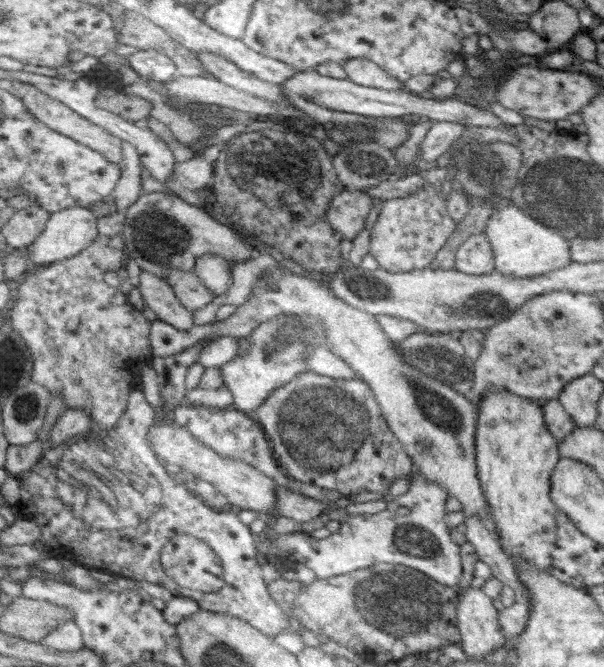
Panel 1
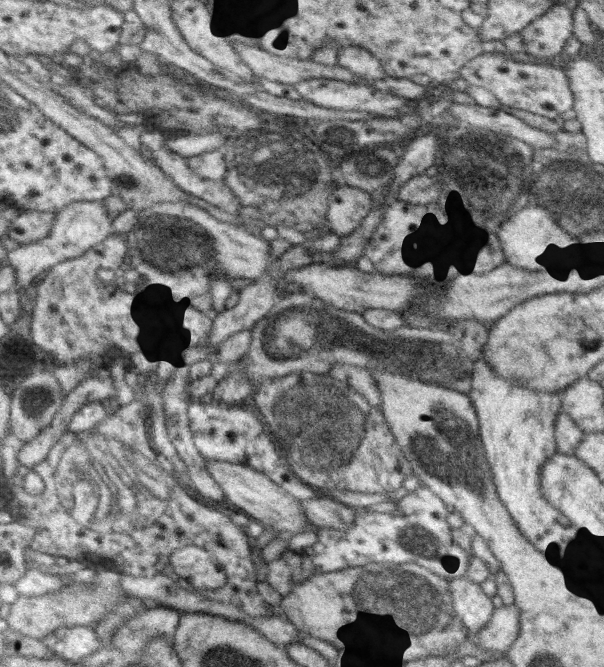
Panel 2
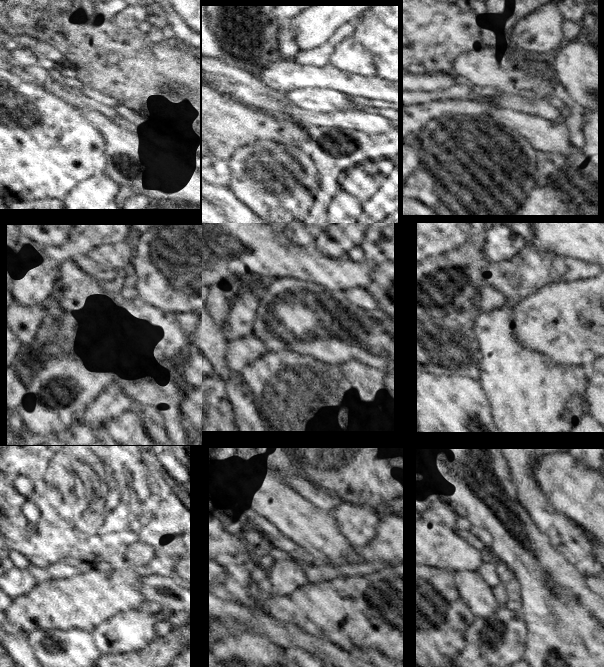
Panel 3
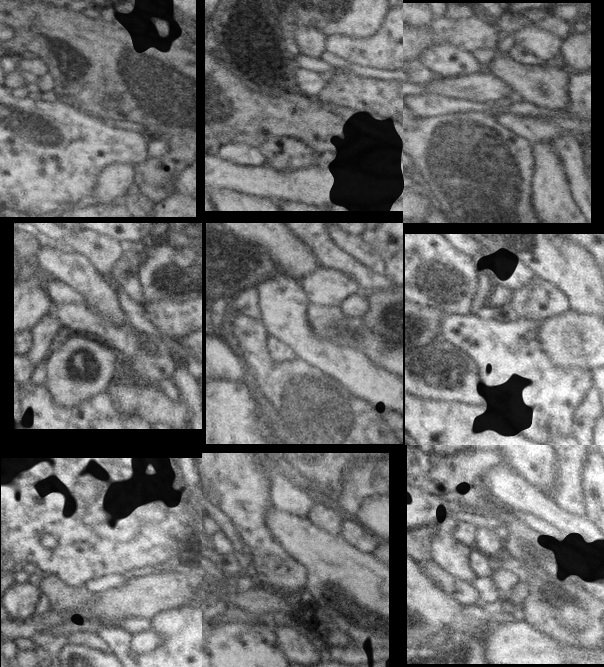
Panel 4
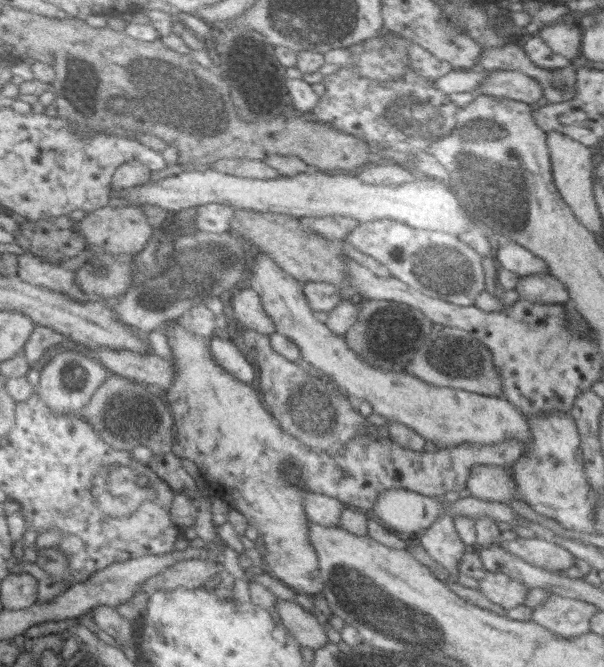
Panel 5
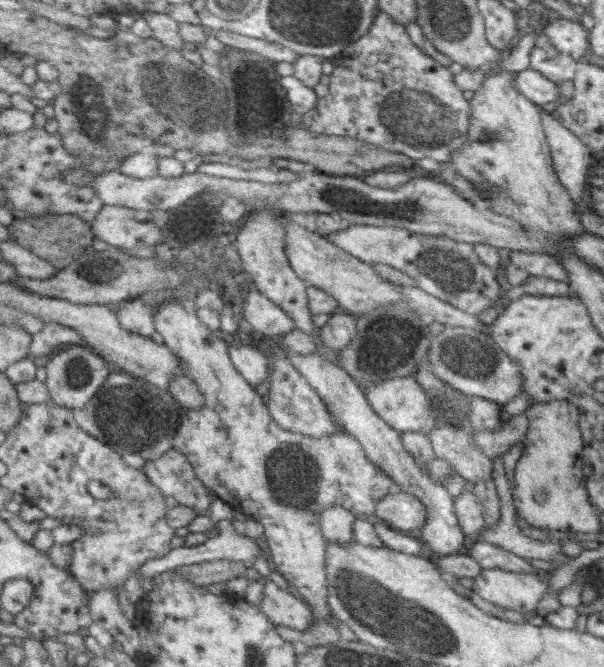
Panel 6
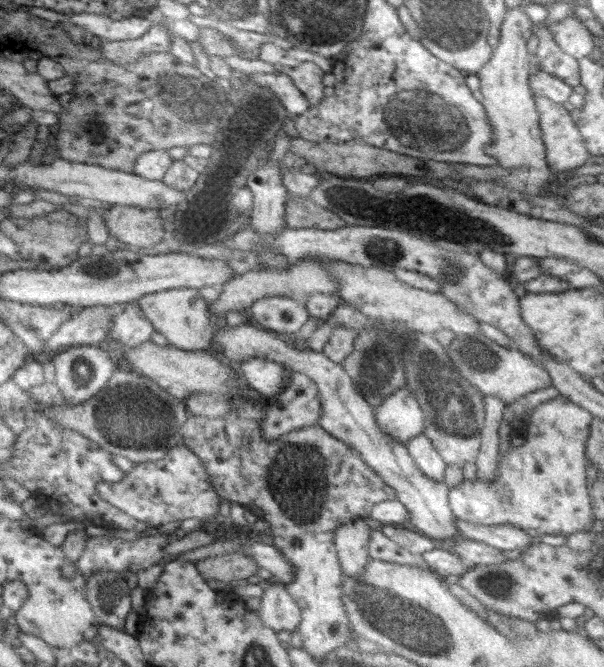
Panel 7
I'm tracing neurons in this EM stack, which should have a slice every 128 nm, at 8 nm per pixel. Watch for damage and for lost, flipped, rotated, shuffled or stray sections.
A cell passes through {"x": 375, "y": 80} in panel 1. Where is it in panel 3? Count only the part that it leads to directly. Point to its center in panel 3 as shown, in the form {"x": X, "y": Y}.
{"x": 349, "y": 56}

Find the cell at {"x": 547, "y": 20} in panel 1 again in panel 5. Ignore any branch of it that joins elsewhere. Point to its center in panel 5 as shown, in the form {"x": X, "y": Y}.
{"x": 565, "y": 40}

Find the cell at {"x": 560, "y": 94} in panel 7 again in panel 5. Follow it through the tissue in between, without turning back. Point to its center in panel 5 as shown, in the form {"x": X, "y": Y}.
{"x": 499, "y": 85}

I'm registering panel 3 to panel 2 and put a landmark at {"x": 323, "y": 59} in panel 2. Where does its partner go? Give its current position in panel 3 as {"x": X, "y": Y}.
{"x": 318, "y": 65}

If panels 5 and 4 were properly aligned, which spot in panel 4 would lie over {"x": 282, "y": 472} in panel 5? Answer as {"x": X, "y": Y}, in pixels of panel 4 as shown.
{"x": 268, "y": 480}

